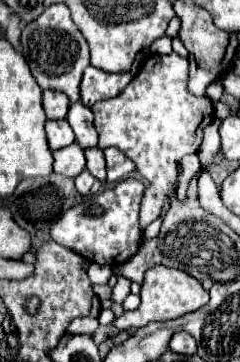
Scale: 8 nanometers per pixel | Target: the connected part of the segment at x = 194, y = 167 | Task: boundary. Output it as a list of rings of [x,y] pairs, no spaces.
[[[187,155],[181,159],[181,167],[183,167],[183,175],[179,179],[179,189],[177,189],[177,201],[183,203],[185,197],[187,197],[187,187],[189,187],[189,181],[199,173],[199,159],[197,155]]]

